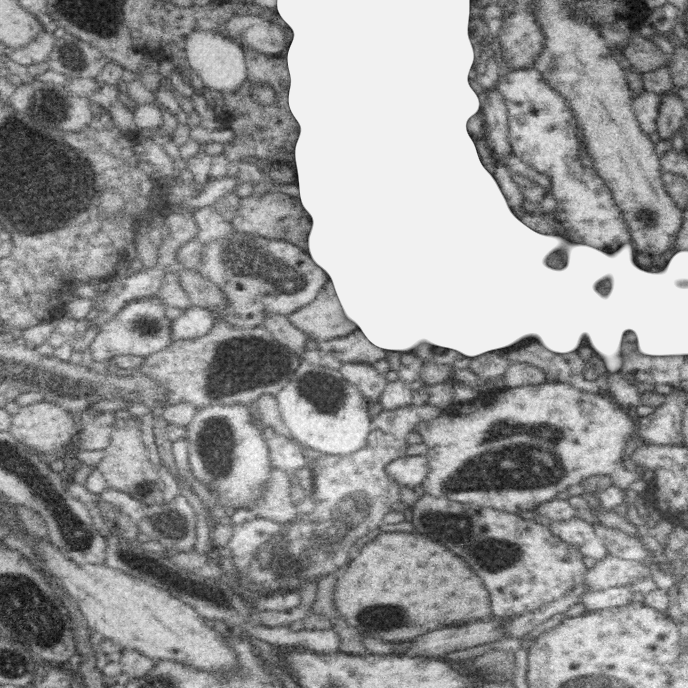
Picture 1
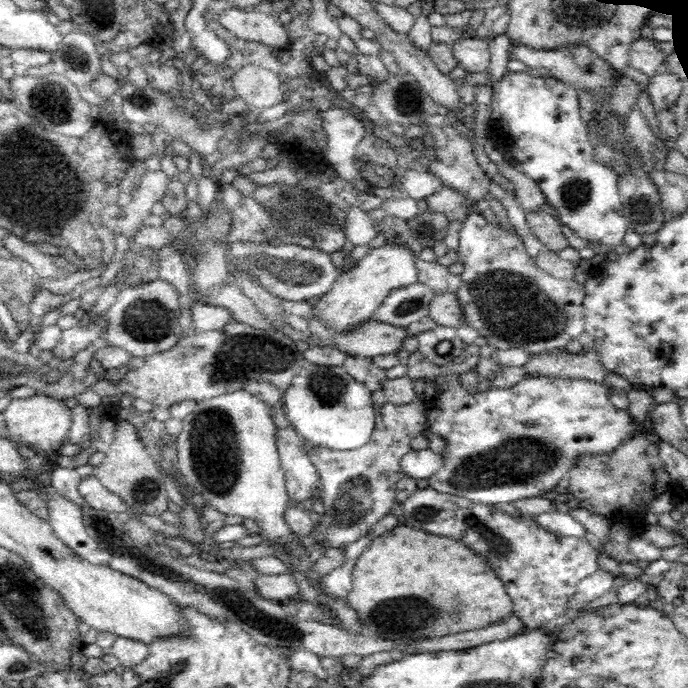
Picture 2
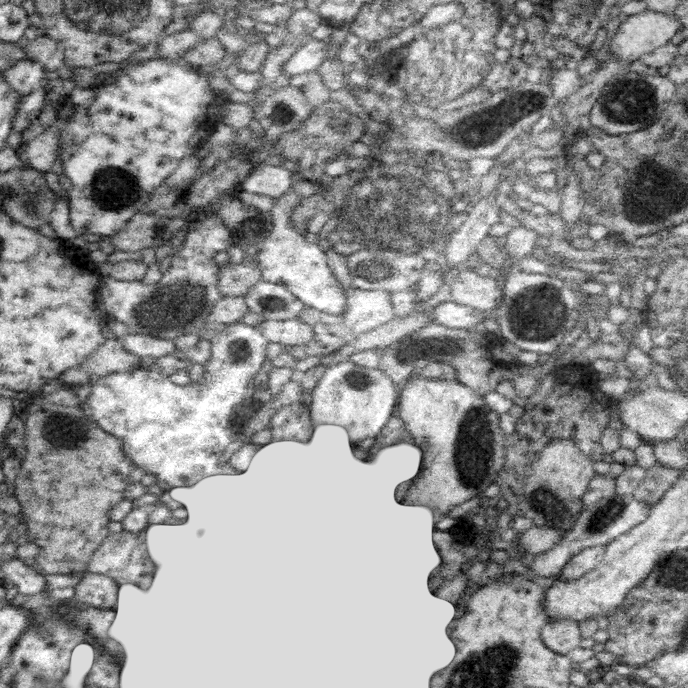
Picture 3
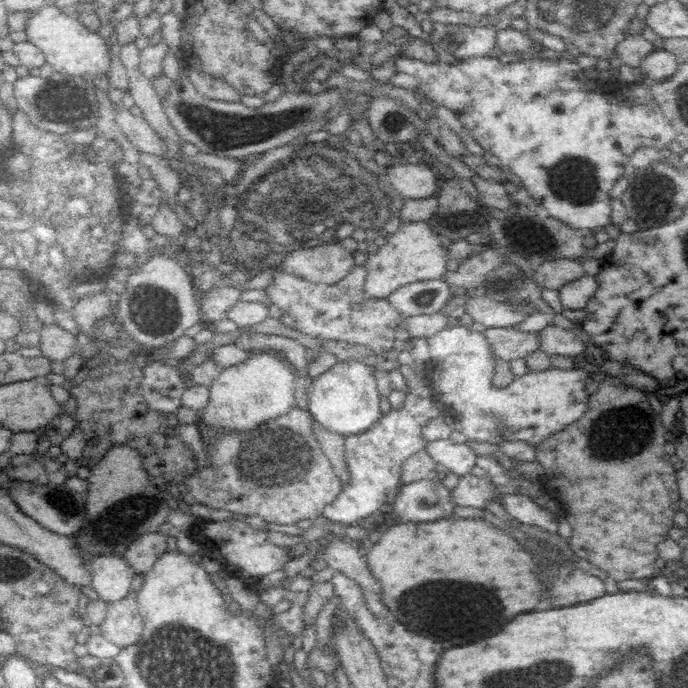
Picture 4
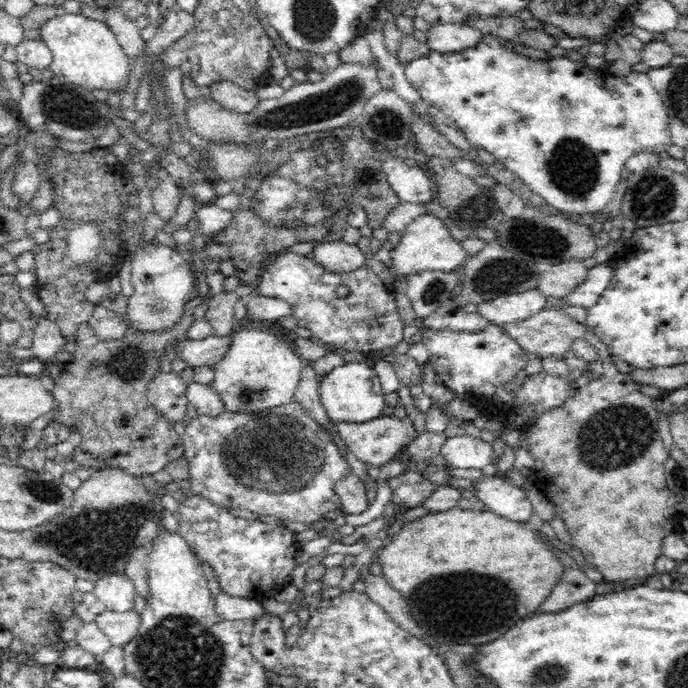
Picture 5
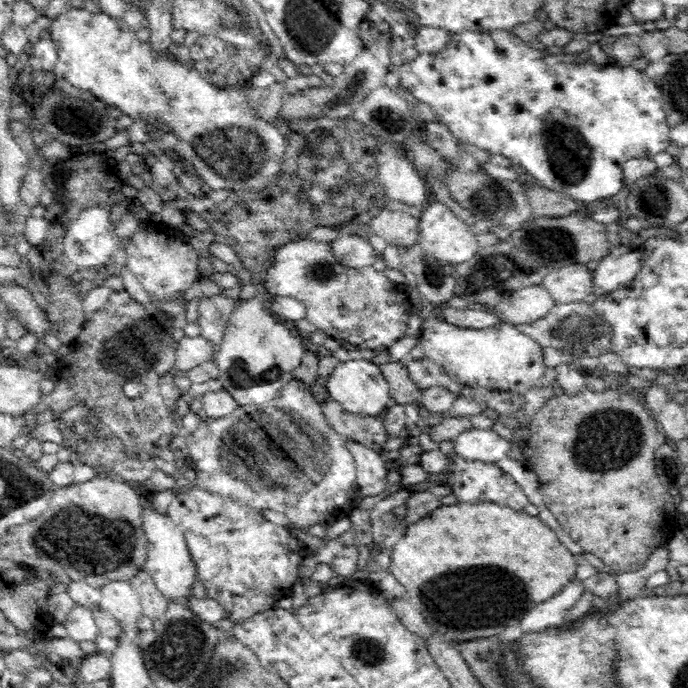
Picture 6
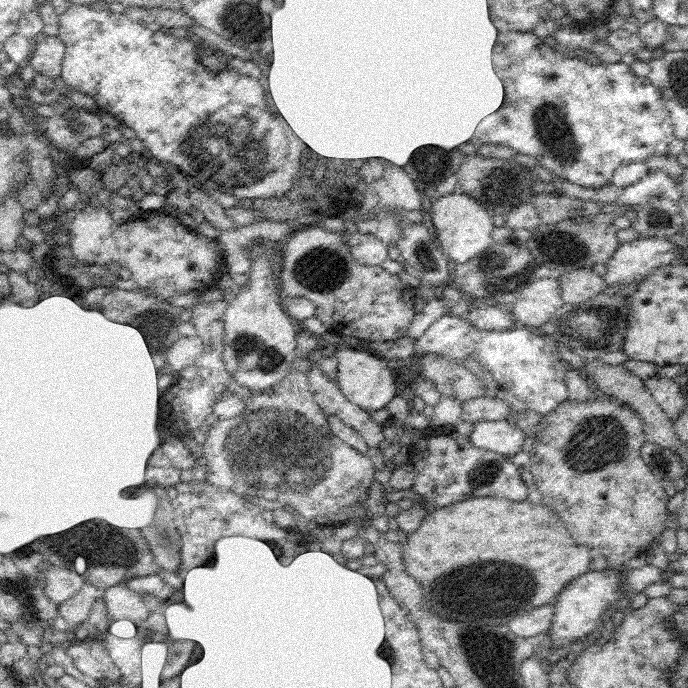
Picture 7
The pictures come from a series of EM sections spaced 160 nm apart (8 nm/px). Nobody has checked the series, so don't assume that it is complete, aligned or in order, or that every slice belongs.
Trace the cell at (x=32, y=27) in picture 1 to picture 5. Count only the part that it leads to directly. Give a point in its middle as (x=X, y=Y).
(x=86, y=53)

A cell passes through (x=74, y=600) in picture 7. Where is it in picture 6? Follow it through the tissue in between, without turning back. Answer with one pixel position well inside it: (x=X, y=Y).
(x=81, y=626)

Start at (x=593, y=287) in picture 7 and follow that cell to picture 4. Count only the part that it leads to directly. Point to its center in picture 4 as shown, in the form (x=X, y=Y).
(x=552, y=275)

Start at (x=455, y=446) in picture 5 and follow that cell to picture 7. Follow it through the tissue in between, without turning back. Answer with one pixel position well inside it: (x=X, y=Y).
(x=503, y=437)

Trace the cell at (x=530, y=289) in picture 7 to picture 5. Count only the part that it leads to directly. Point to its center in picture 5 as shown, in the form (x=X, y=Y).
(x=512, y=308)

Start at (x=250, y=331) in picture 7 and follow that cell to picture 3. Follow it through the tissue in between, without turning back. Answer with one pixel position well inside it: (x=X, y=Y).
(x=459, y=442)

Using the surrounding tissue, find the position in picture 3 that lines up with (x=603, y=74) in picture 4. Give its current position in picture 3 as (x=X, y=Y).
(x=84, y=74)

